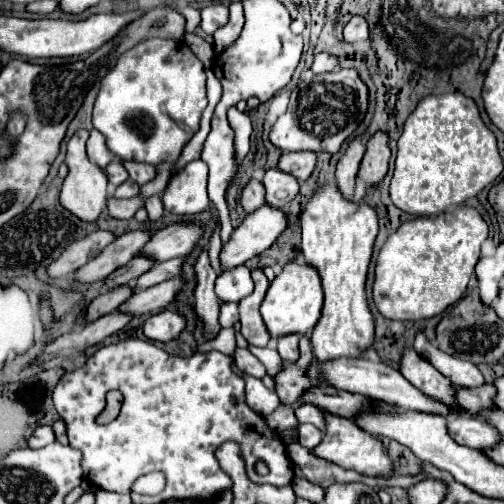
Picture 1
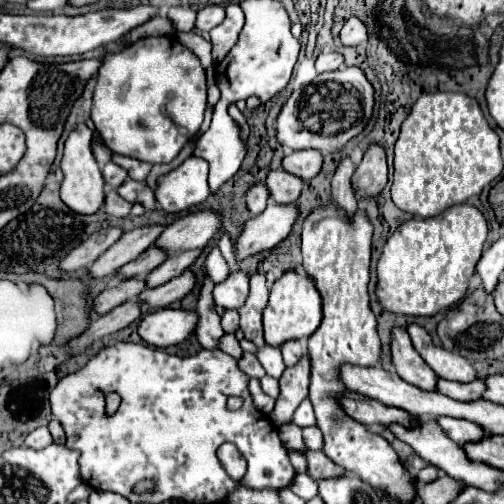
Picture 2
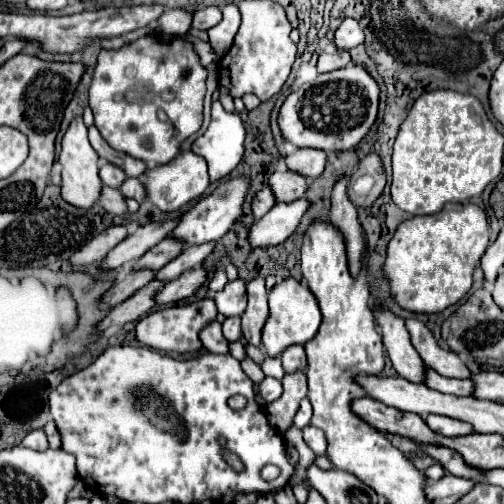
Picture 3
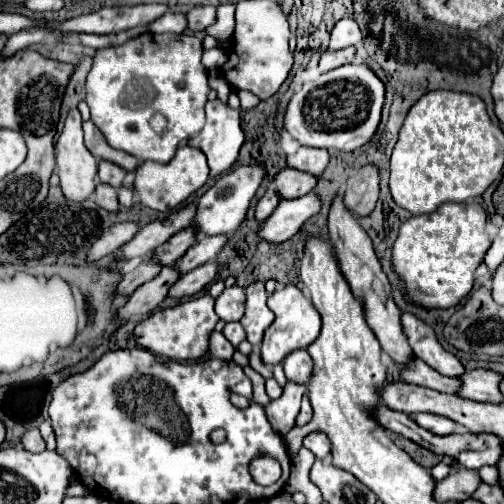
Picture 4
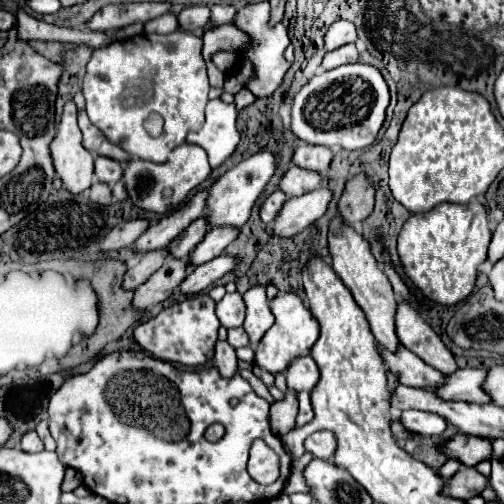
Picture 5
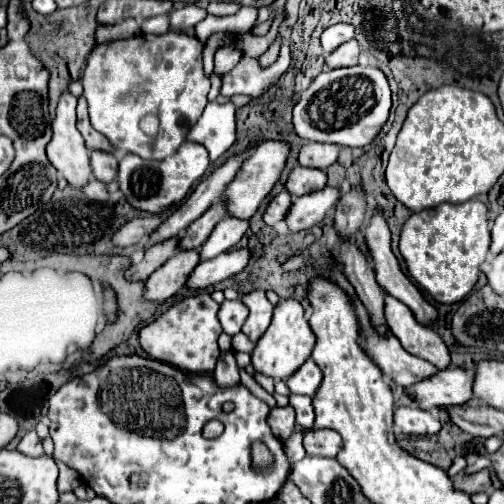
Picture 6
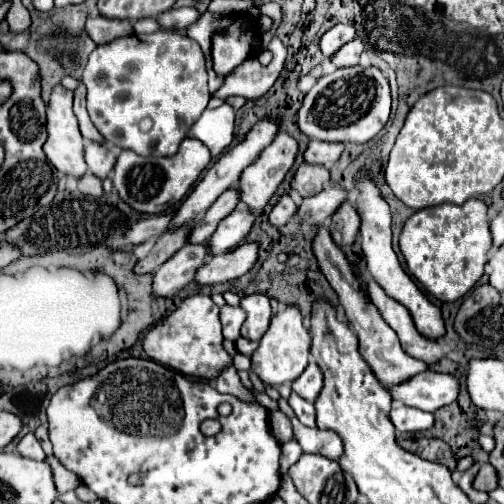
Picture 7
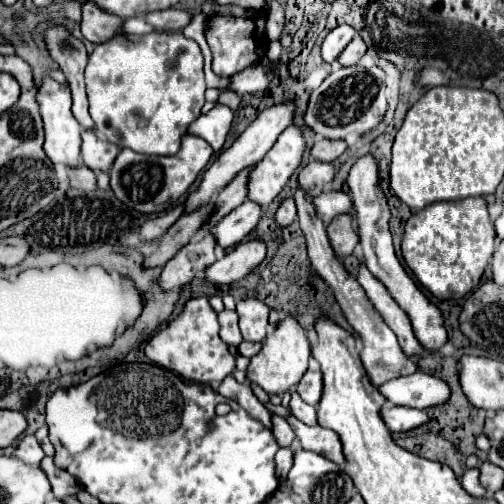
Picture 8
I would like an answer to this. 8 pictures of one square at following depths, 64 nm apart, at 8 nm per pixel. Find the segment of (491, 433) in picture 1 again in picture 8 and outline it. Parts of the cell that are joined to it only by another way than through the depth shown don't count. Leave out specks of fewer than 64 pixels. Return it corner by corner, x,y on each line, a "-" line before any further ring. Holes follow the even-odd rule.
384,406
380,410
380,416
390,432
408,432
428,420
424,410
404,408
404,406

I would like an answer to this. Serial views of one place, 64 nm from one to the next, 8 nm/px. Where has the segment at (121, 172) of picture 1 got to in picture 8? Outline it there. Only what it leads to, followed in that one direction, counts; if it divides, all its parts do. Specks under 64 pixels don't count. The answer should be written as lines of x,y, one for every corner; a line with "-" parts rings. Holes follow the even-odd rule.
82,130
82,158
88,168
108,172
118,152
120,148
116,144
100,140
94,130

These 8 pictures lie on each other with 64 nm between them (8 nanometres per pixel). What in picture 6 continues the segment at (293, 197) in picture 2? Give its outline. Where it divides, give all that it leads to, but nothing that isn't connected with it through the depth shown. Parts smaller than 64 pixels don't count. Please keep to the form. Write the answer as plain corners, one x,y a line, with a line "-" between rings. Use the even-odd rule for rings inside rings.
296,166
286,182
286,190
292,196
304,196
310,192
316,192
320,188
326,186
326,172
316,170
316,168
304,168
304,166

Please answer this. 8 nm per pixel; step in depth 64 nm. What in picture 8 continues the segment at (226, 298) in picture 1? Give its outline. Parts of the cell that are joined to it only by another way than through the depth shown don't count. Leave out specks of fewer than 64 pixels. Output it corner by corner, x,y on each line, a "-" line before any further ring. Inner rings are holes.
222,310
218,314
218,322
220,322
220,338
228,346
238,346
240,340
242,340
242,334
240,334
240,328
238,328
238,316
236,316
236,312

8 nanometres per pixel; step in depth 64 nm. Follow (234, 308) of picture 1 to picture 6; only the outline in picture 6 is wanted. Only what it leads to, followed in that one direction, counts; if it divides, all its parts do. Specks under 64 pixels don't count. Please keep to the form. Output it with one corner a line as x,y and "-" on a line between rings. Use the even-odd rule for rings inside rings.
240,332
238,336
234,336
234,338
232,338
232,348
234,348
236,352
248,352
248,354
250,354
250,352
254,350
254,346
256,346
256,344
254,344
254,342
250,342
250,340
248,340
248,336
244,336
242,332

